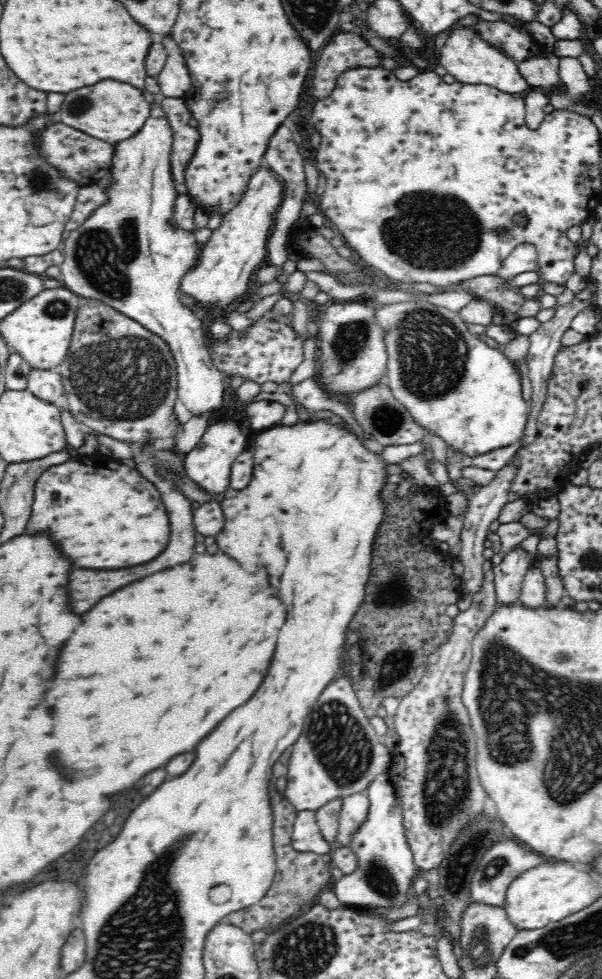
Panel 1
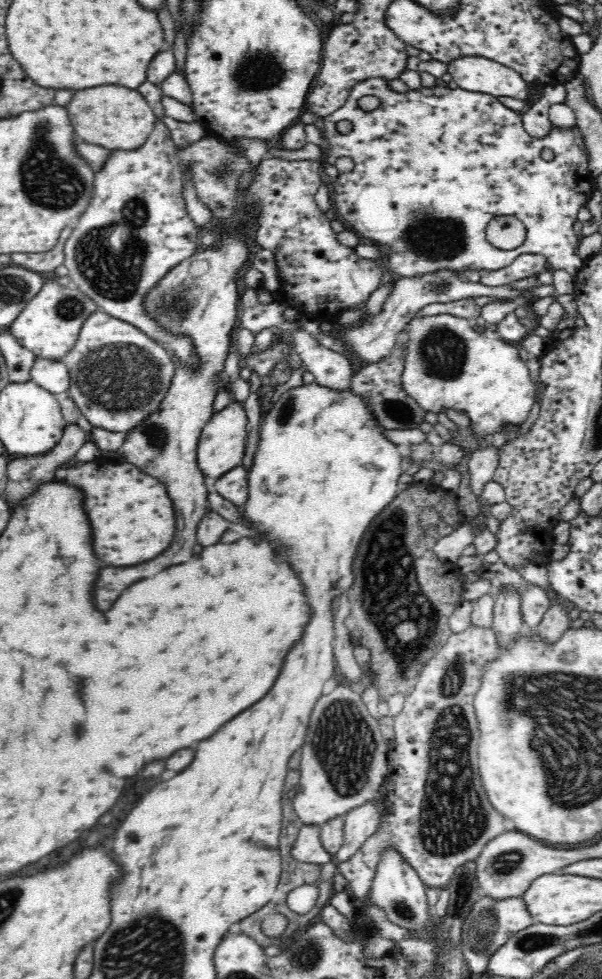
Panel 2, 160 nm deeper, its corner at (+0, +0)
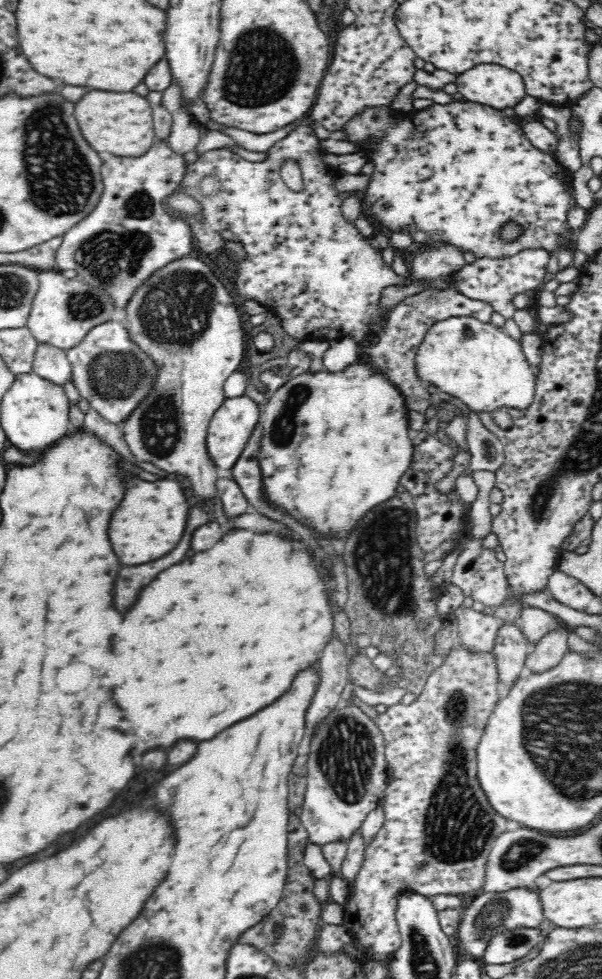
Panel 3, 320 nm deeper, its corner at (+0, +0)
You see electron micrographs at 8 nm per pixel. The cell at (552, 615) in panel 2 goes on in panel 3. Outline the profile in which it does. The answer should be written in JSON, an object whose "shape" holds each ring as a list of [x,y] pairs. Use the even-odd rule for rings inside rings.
{"shape":[[[560,625],[559,629],[550,631],[540,642],[531,646],[525,660],[525,666],[530,672],[541,673],[553,669],[569,650],[566,644],[567,636],[566,628]]]}

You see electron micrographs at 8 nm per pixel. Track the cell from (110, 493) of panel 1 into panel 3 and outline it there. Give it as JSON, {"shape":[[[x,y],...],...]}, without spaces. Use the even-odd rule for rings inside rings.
{"shape":[[[174,479],[160,480],[158,484],[132,480],[128,484],[126,498],[122,500],[122,506],[114,512],[110,524],[110,542],[122,564],[134,566],[152,562],[166,556],[178,546],[188,520],[188,502],[182,486]]]}

